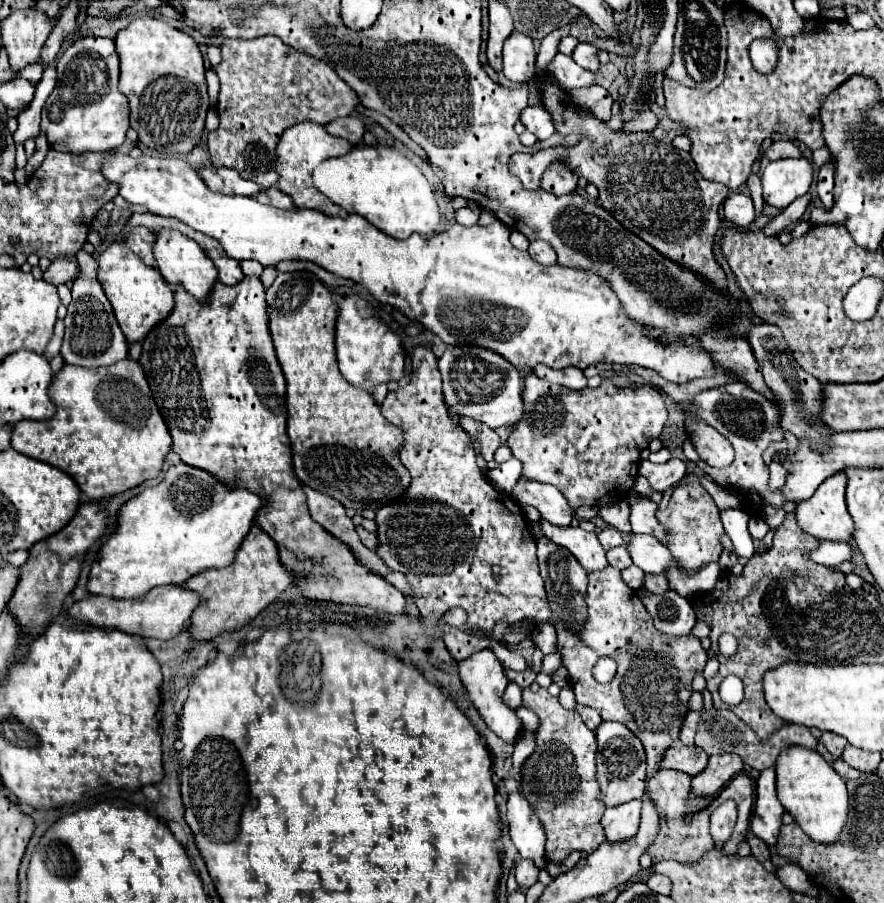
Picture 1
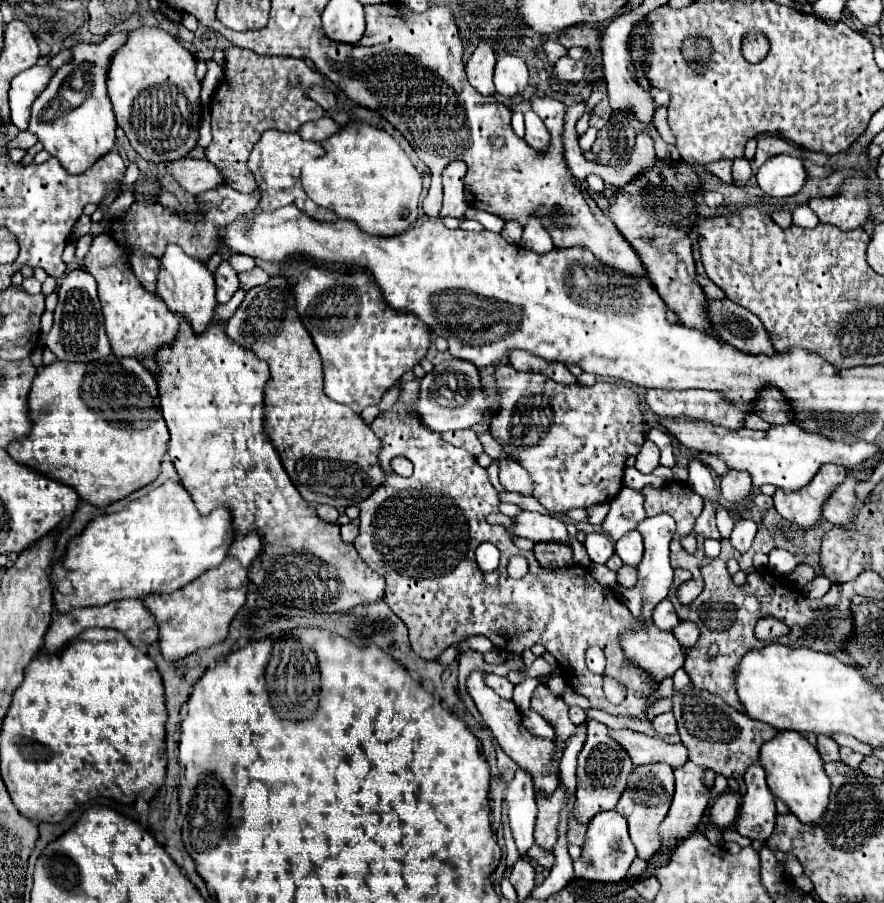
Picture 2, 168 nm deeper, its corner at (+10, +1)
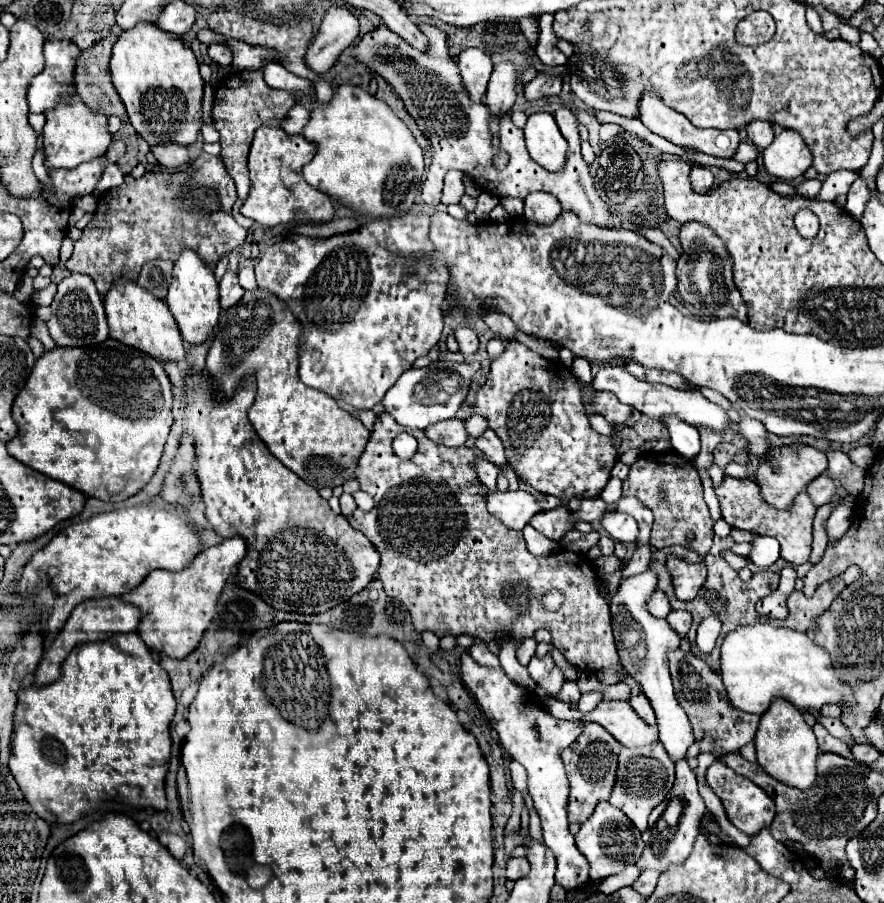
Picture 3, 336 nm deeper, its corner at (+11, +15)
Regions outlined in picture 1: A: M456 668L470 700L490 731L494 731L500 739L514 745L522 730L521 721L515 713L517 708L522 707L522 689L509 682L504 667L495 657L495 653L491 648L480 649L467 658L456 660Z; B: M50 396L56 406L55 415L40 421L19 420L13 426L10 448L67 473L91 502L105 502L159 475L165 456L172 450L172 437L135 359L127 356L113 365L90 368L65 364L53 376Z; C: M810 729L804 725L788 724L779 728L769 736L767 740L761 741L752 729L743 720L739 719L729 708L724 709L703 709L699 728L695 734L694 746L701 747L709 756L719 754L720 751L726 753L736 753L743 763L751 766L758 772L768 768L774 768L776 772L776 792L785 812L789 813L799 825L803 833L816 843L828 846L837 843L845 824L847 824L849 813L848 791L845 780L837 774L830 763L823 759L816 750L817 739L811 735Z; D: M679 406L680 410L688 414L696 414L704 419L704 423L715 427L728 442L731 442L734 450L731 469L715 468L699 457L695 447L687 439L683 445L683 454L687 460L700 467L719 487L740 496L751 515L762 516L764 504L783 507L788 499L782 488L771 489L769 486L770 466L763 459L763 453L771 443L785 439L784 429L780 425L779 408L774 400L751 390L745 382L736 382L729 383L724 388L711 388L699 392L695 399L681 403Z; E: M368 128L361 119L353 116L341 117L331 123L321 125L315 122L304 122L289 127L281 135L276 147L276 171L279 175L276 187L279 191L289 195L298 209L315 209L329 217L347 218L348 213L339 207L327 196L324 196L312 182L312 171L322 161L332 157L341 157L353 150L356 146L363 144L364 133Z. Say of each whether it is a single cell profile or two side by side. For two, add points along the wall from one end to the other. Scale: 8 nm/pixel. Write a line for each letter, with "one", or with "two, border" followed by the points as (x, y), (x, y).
A: two, border (510, 682), (504, 689), (501, 698), (514, 710)
B: one
C: two, border (815, 750), (798, 745), (789, 746), (778, 755), (774, 767)
D: one
E: two, border (326, 126), (325, 128), (331, 134), (344, 138), (356, 145)

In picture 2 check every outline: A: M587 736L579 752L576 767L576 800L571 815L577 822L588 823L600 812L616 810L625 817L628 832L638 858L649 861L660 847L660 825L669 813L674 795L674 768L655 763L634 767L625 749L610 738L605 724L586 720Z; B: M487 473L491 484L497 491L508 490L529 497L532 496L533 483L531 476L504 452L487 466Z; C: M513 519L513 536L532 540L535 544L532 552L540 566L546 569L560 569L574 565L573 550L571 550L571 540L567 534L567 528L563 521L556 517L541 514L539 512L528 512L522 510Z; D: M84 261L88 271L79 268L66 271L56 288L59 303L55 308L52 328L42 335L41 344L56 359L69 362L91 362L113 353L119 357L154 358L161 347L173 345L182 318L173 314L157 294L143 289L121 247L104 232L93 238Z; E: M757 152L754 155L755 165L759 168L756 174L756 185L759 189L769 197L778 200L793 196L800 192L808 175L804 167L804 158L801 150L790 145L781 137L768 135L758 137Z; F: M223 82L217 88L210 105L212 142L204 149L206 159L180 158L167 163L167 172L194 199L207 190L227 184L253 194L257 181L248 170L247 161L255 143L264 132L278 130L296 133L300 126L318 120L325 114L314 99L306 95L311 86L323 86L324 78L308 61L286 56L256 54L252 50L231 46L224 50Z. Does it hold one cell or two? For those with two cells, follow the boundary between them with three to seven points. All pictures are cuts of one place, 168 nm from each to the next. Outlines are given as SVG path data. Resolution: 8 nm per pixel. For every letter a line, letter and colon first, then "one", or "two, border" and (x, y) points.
A: two, border (634, 767), (627, 776), (624, 790), (614, 805), (614, 809)
B: two, border (496, 460), (498, 479), (507, 489)
C: two, border (535, 543), (553, 541), (569, 545)
D: two, border (88, 271), (96, 283), (106, 338), (110, 343), (112, 352)
E: two, border (801, 156), (791, 153), (776, 153), (758, 167)
F: two, border (205, 159), (220, 172), (224, 183)

